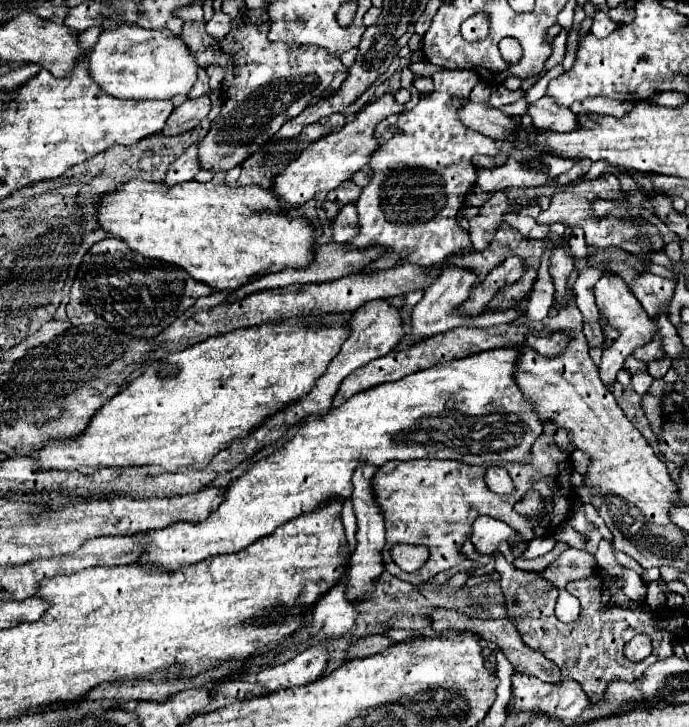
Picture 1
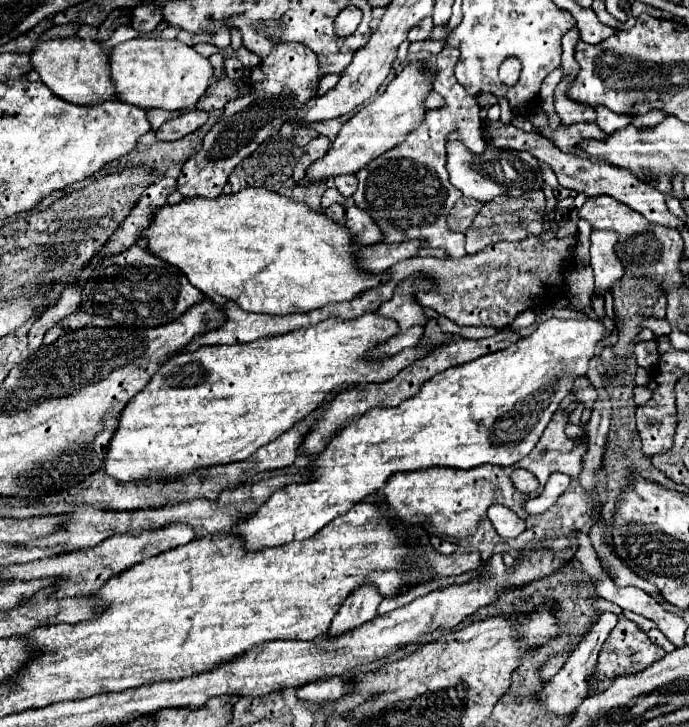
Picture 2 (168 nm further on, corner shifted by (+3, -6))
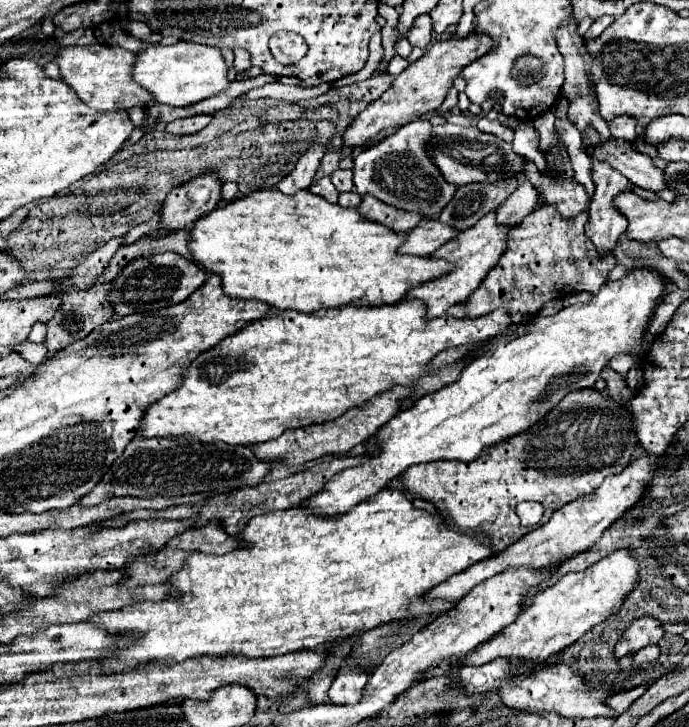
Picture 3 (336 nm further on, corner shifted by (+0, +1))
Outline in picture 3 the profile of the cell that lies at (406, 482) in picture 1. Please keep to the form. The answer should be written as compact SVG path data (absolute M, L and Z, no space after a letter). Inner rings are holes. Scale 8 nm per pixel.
M580 389L570 391L552 411L548 411L532 429L526 429L524 433L518 433L516 437L510 437L504 441L504 445L492 445L492 449L480 453L476 461L464 463L464 461L438 460L428 465L412 465L404 471L402 483L404 487L414 493L420 499L426 499L436 505L440 513L444 513L450 519L450 525L458 531L484 531L488 527L488 533L492 535L492 547L496 551L504 551L508 545L516 543L520 537L528 533L528 527L522 527L520 535L520 519L516 515L516 503L520 501L538 501L542 503L544 517L536 525L548 523L548 517L566 503L584 497L588 493L594 493L594 489L608 477L622 473L630 461L632 455L638 453L640 441L636 437L636 423L632 417L630 407L626 407L622 401L612 399L608 393L600 393L596 389Z

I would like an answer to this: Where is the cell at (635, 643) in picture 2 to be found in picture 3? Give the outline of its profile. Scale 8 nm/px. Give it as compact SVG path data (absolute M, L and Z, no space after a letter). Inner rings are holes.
M642 617L638 621L632 621L630 629L624 633L622 641L618 641L616 645L616 657L624 657L630 651L640 651L646 645L654 645L660 641L662 637L662 626L656 619L650 617Z

